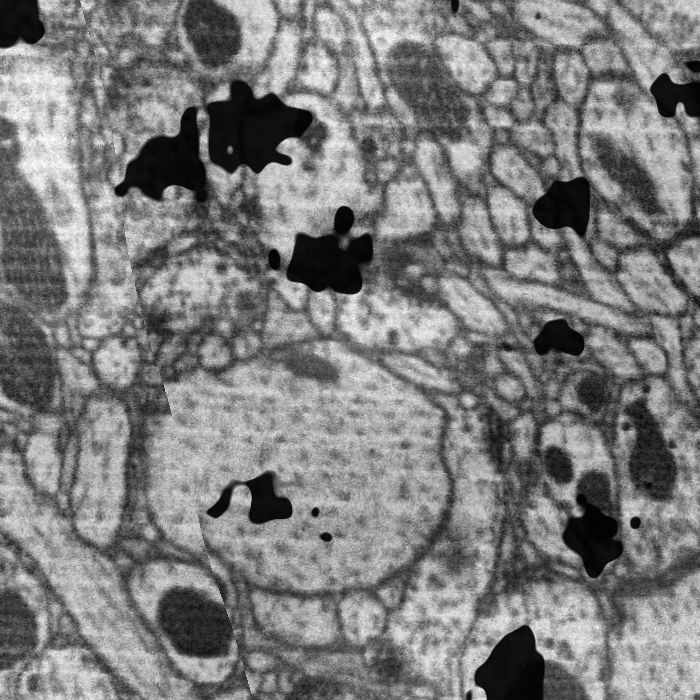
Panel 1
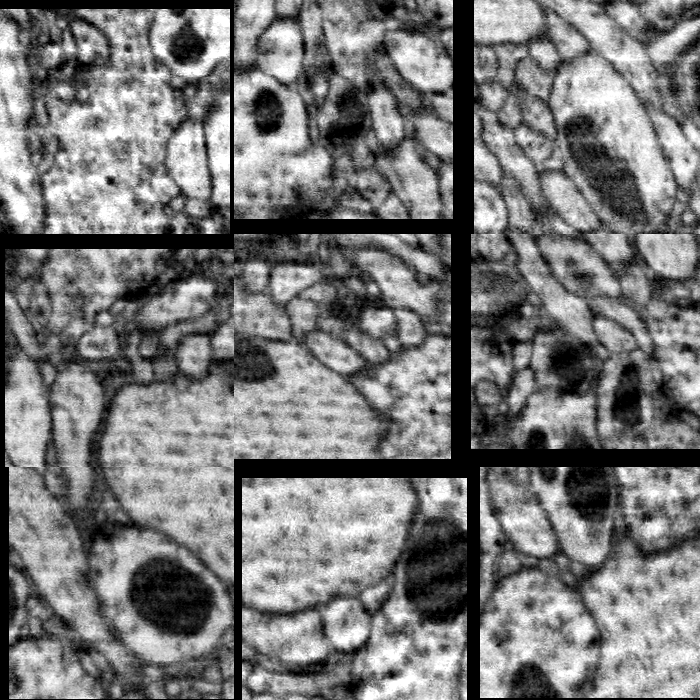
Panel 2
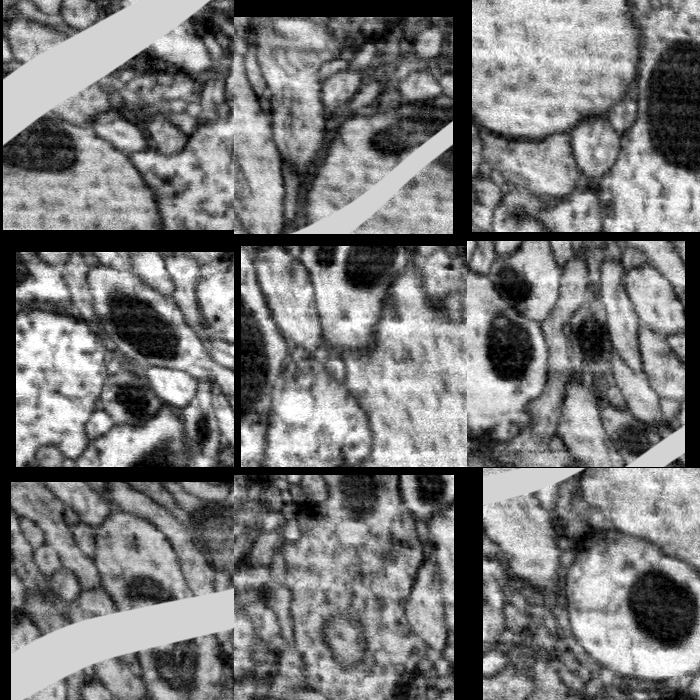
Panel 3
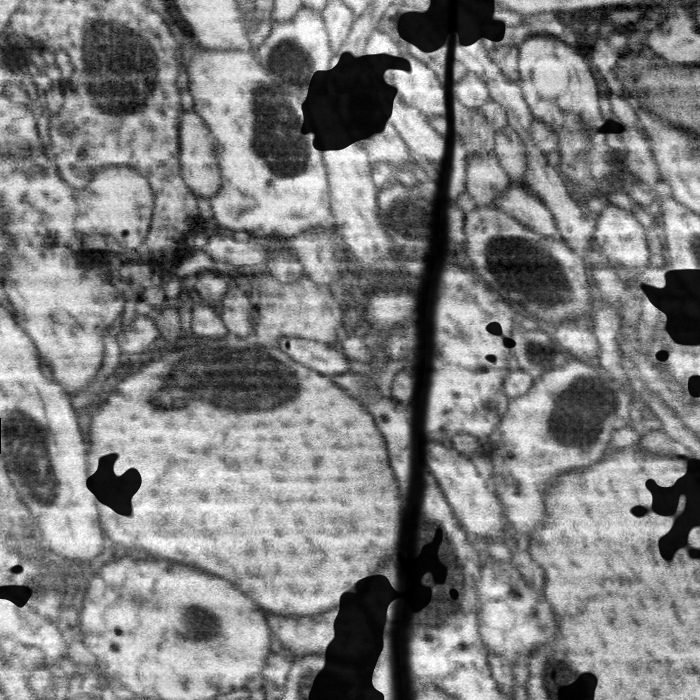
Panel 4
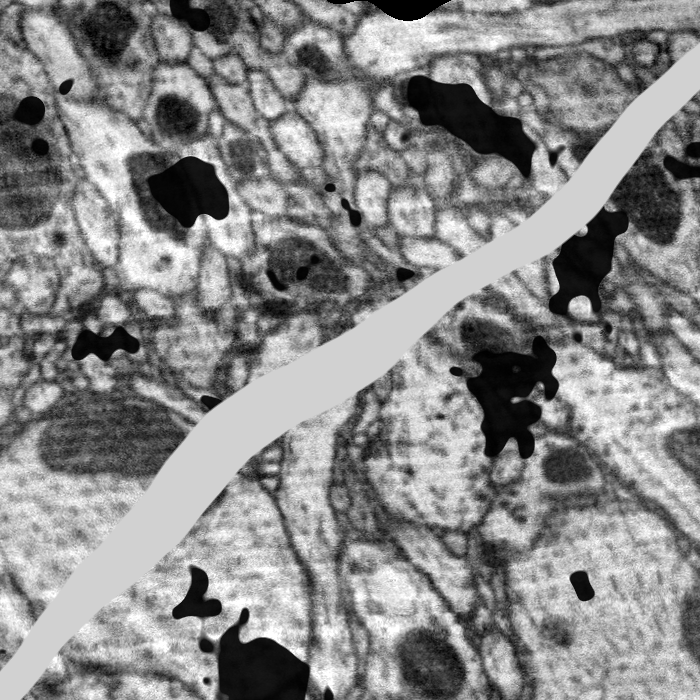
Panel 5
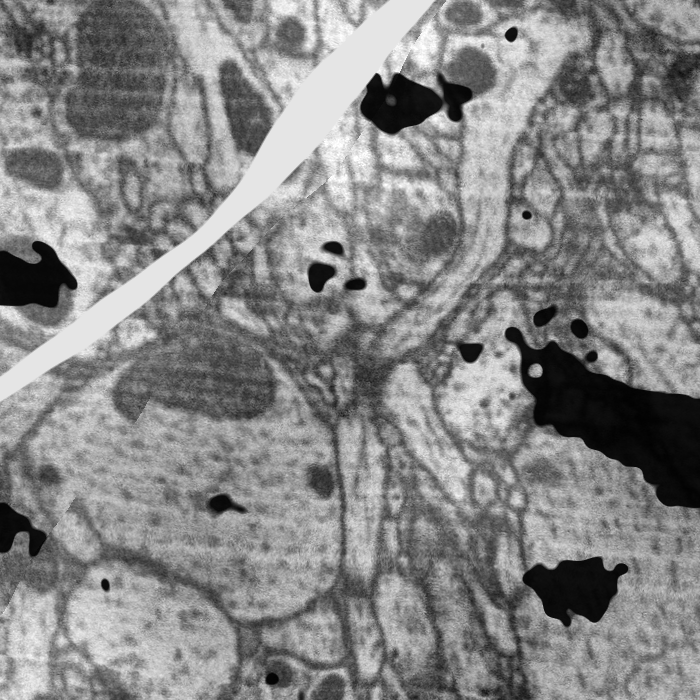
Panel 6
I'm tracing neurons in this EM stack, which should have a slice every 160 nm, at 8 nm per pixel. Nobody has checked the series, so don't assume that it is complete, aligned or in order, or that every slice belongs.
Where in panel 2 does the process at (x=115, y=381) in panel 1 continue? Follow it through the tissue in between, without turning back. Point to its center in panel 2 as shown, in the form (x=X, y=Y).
(x=101, y=342)

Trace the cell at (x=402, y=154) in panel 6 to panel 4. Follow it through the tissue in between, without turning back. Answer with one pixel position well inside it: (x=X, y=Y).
(x=384, y=144)

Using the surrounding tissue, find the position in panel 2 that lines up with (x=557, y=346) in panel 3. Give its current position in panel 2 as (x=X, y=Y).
(x=309, y=104)

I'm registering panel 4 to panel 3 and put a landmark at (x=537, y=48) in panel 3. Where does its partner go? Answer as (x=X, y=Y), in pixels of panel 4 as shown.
(x=322, y=527)

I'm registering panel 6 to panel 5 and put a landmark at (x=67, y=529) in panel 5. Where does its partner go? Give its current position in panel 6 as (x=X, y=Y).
(x=152, y=449)

